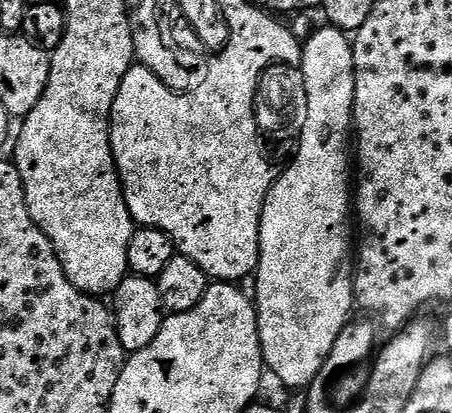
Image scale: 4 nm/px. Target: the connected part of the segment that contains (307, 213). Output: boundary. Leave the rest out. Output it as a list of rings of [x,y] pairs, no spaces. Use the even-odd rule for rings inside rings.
[[[321,26],[316,29],[314,35],[309,40],[303,41],[302,44],[302,59],[298,65],[301,72],[304,73],[304,87],[302,89],[303,95],[308,95],[308,108],[303,109],[302,112],[302,123],[298,128],[298,140],[300,136],[300,145],[297,146],[296,152],[294,148],[294,155],[291,157],[290,163],[287,168],[284,169],[284,173],[278,178],[278,182],[273,184],[270,194],[266,198],[264,203],[264,209],[260,215],[260,261],[256,267],[254,273],[254,281],[256,280],[256,292],[254,291],[254,303],[256,306],[256,317],[258,318],[258,338],[260,339],[260,345],[262,346],[262,354],[264,355],[264,366],[265,369],[273,371],[278,374],[279,378],[282,378],[282,382],[289,390],[301,390],[307,389],[316,380],[316,375],[322,370],[322,366],[326,362],[326,358],[334,350],[334,342],[338,342],[338,334],[342,334],[342,330],[348,323],[353,319],[352,312],[354,313],[354,301],[356,299],[356,291],[352,289],[352,277],[354,275],[354,224],[351,224],[348,219],[353,219],[354,216],[354,184],[353,181],[348,181],[348,160],[350,164],[350,133],[353,131],[354,125],[352,122],[352,111],[354,110],[354,86],[356,85],[356,71],[354,70],[354,58],[352,57],[352,40],[349,39],[344,32],[340,31],[333,26]]]

